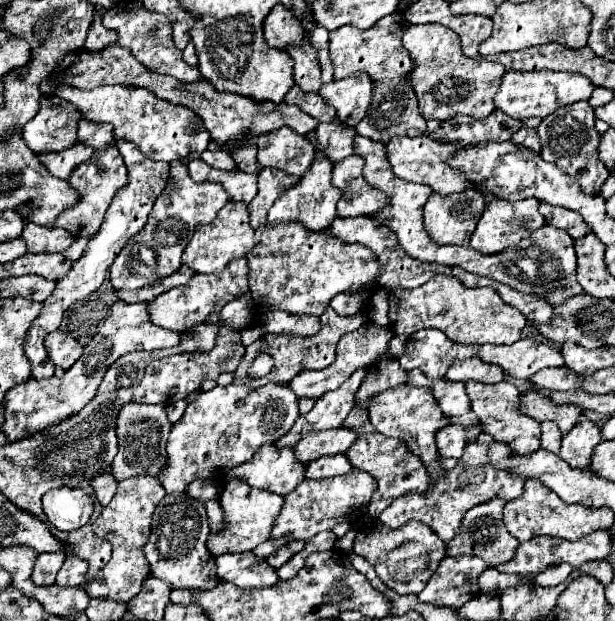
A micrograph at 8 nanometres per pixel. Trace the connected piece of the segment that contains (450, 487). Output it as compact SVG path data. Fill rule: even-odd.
M470 440L464 450L464 456L458 460L458 464L452 470L446 472L446 476L442 476L442 480L434 480L430 476L430 480L434 482L430 496L418 496L410 492L410 496L402 496L394 500L394 504L390 504L390 508L386 508L380 514L380 520L392 530L404 526L410 520L424 522L438 534L438 538L442 538L448 544L454 538L454 532L460 528L460 520L470 508L484 504L492 498L500 498L502 502L510 502L518 498L524 492L524 480L510 472L490 468L490 464L486 464L486 448L488 444L474 444L474 440Z

